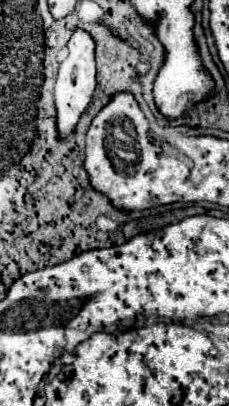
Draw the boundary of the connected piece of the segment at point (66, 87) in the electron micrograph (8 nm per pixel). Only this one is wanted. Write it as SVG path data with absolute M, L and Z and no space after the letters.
M75 28L75 32L69 38L67 48L69 48L69 54L61 62L59 72L57 72L57 82L55 82L57 128L59 128L61 138L67 138L75 130L75 124L79 122L79 116L89 106L93 90L95 90L95 40L83 28Z

